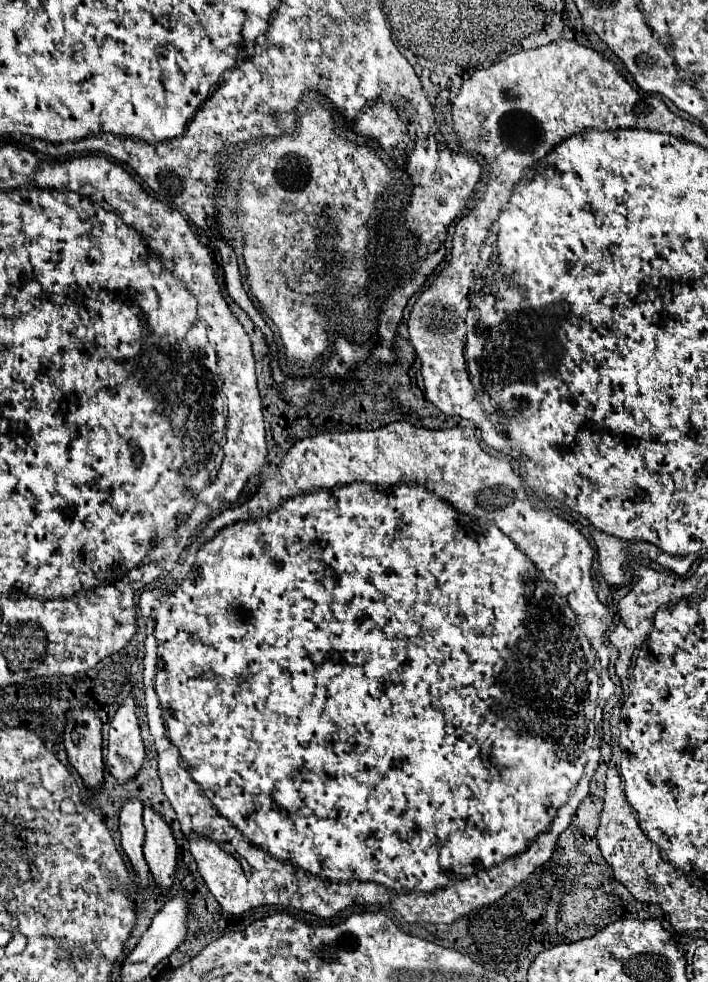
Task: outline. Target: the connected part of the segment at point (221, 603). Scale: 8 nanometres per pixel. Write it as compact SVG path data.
M399 421L399 423L389 423L375 431L345 433L325 431L309 439L297 441L283 457L277 473L267 475L257 485L257 489L247 497L243 505L235 509L227 509L219 517L213 517L209 521L209 525L203 531L203 537L199 539L209 539L217 531L219 533L199 547L197 561L191 573L173 593L161 599L159 609L153 611L157 642L153 635L153 624L150 618L144 616L147 635L143 682L147 725L151 729L151 735L155 737L163 793L167 795L169 803L173 805L177 813L181 831L187 837L191 855L197 861L199 875L203 877L209 893L217 899L217 903L223 907L225 913L241 915L261 905L285 905L285 907L301 909L305 913L313 913L317 917L327 919L337 915L343 907L349 907L349 905L381 903L381 905L391 905L395 911L399 911L407 923L415 923L415 921L453 923L457 917L463 917L477 907L495 903L509 889L521 885L525 877L529 877L537 867L541 867L545 861L551 859L559 833L563 833L569 827L577 807L589 794L591 777L598 767L601 745L604 743L602 742L605 732L603 722L609 721L610 711L621 699L623 689L615 670L618 650L613 645L610 645L612 649L609 650L605 644L605 631L609 629L613 615L597 599L593 591L593 581L591 581L593 549L575 525L557 517L551 509L537 507L535 503L539 501L525 489L521 477L513 471L511 463L507 459L485 453L477 445L471 427L431 431L431 429L423 429L423 427L415 427L411 423Z

